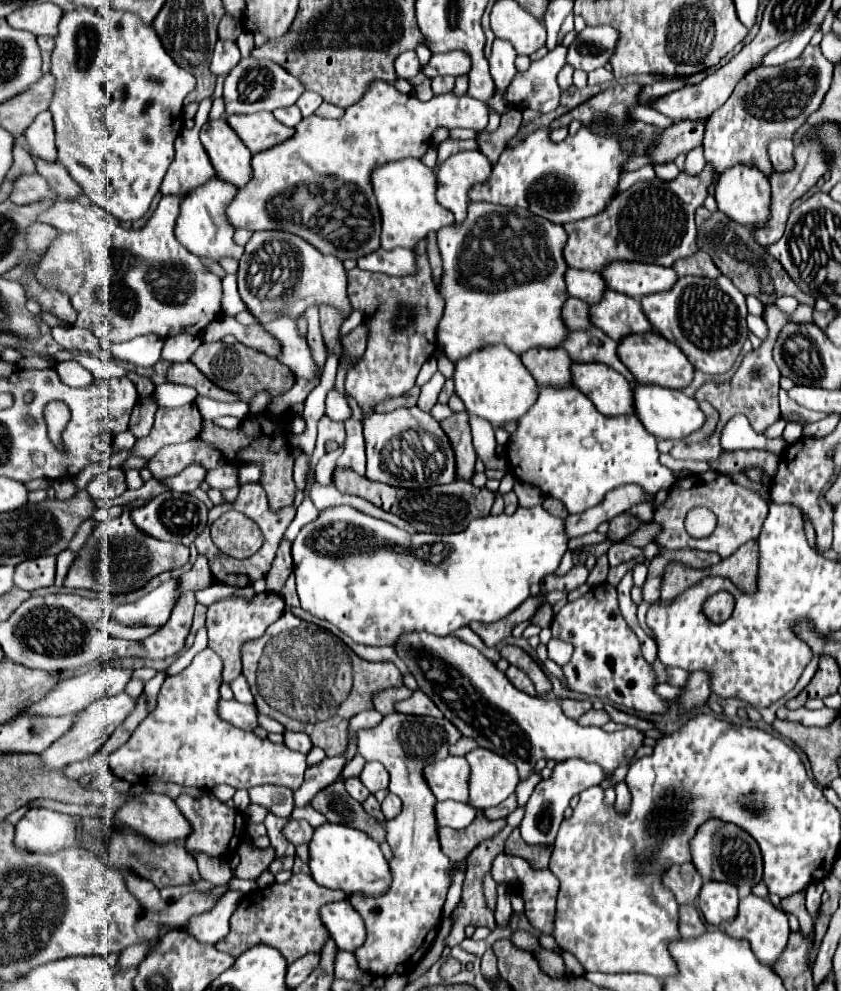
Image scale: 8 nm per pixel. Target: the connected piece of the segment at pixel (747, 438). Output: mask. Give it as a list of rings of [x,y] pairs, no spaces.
[[[735,415],[729,419],[729,423],[721,431],[721,449],[733,451],[733,449],[765,449],[781,455],[783,449],[783,437],[767,439],[761,433],[755,433],[749,425],[745,415]]]

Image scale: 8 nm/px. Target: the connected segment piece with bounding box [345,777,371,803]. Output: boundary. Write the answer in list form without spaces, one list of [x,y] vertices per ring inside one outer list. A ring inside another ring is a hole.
[[[353,777],[353,779],[347,779],[345,781],[345,787],[347,787],[347,793],[355,799],[355,801],[359,801],[359,803],[363,803],[371,793],[363,787],[363,783],[357,779],[357,777]]]

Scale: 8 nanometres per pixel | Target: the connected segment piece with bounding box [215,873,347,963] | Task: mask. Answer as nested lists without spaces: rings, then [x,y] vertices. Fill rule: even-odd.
[[[307,873],[293,875],[287,883],[273,883],[261,891],[251,891],[241,897],[235,913],[231,915],[231,931],[215,947],[231,957],[239,957],[243,951],[257,943],[267,943],[283,953],[287,963],[297,961],[307,953],[321,951],[323,943],[329,939],[327,929],[319,923],[319,907],[323,903],[343,901],[347,893],[331,891],[319,887]]]

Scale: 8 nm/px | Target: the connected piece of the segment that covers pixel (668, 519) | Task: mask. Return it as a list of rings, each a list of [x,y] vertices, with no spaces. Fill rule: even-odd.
[[[709,469],[705,473],[689,473],[681,479],[677,479],[677,483],[671,487],[671,493],[667,495],[665,503],[661,503],[653,509],[653,519],[649,523],[657,523],[661,527],[661,533],[653,539],[653,543],[657,543],[659,547],[677,550],[691,547],[691,549],[719,553],[721,559],[727,559],[743,543],[759,537],[767,511],[769,511],[769,505],[757,491],[741,487],[739,483],[735,483],[731,479],[731,475],[723,475],[723,473]],[[693,507],[707,507],[717,515],[717,527],[705,539],[695,539],[685,531],[683,521],[685,521],[685,515]]]

